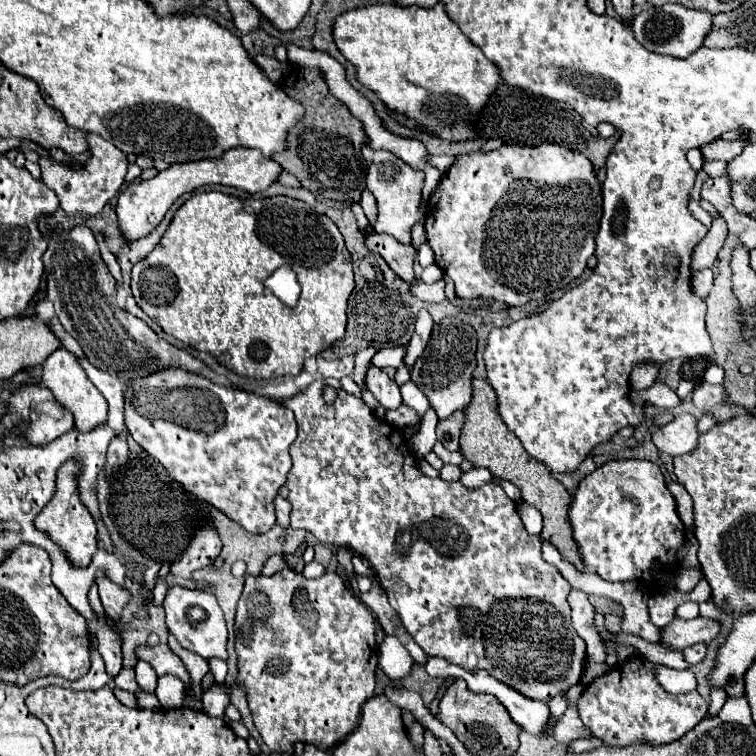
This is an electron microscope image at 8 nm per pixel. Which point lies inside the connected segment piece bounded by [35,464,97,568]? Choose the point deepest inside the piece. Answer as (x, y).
(65, 520)

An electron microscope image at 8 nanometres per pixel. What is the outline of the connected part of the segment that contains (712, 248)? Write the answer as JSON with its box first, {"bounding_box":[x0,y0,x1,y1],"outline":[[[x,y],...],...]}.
{"bounding_box":[691,216,727,278],"outline":[[[717,216],[711,224],[709,234],[695,246],[691,254],[691,278],[705,266],[713,266],[717,260],[717,252],[721,250],[723,242],[727,238],[727,224],[723,216]]]}

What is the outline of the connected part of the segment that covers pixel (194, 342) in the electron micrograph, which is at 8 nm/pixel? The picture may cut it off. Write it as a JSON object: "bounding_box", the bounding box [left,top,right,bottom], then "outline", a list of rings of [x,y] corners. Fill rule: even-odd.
{"bounding_box":[131,192,353,380],"outline":[[[205,192],[205,194],[191,196],[175,212],[175,216],[173,216],[169,228],[165,230],[165,234],[161,236],[159,244],[143,260],[139,260],[133,266],[131,290],[133,290],[133,298],[135,298],[137,306],[151,320],[155,320],[169,336],[181,340],[185,346],[191,346],[191,348],[201,350],[201,352],[209,352],[211,356],[215,356],[219,360],[219,364],[223,364],[225,368],[229,368],[231,372],[235,372],[239,376],[267,380],[267,378],[279,378],[279,376],[297,376],[303,370],[305,358],[321,354],[325,348],[329,348],[331,344],[335,344],[337,340],[341,340],[345,336],[345,324],[347,324],[345,310],[347,310],[347,298],[353,292],[353,272],[351,272],[351,260],[347,256],[347,248],[345,248],[343,236],[337,230],[335,222],[331,218],[315,212],[305,202],[291,200],[287,196],[273,196],[273,198],[263,198],[263,200],[241,200],[241,198],[235,198],[235,196],[227,196],[223,192]],[[283,264],[287,264],[297,274],[299,284],[303,288],[299,304],[295,308],[285,306],[269,288],[263,286],[263,280],[267,276],[271,276],[271,272],[277,270]]]}

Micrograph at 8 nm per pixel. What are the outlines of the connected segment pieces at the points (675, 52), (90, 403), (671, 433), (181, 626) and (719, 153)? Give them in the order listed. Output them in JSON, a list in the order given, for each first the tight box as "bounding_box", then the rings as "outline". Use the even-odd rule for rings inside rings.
[{"bounding_box":[631,4,711,58],"outline":[[[665,4],[659,8],[647,8],[641,14],[637,14],[631,30],[635,34],[635,40],[647,50],[657,54],[669,54],[675,58],[687,58],[703,46],[703,36],[707,36],[707,32],[711,30],[711,14],[689,10],[681,4]]]},{"bounding_box":[41,348,107,432],"outline":[[[57,348],[41,366],[43,366],[43,376],[45,376],[43,386],[47,386],[53,392],[57,402],[61,402],[67,410],[73,412],[75,428],[79,432],[91,432],[97,426],[105,424],[105,420],[107,420],[107,400],[91,384],[85,370],[79,366],[77,358],[71,352],[67,352],[65,348]]]},{"bounding_box":[651,414,699,456],"outline":[[[679,414],[669,424],[659,426],[651,434],[651,440],[661,452],[667,452],[671,456],[681,456],[683,452],[695,448],[699,440],[699,432],[695,424],[697,420],[691,414]]]},{"bounding_box":[163,586,227,660],"outline":[[[181,586],[169,588],[163,608],[167,612],[167,628],[179,640],[179,644],[191,652],[197,652],[203,658],[221,658],[227,660],[227,628],[223,612],[209,592],[187,590]]]},{"bounding_box":[703,140,745,160],"outline":[[[731,140],[731,142],[711,142],[709,152],[703,152],[707,160],[733,160],[745,146],[745,140]]]}]

